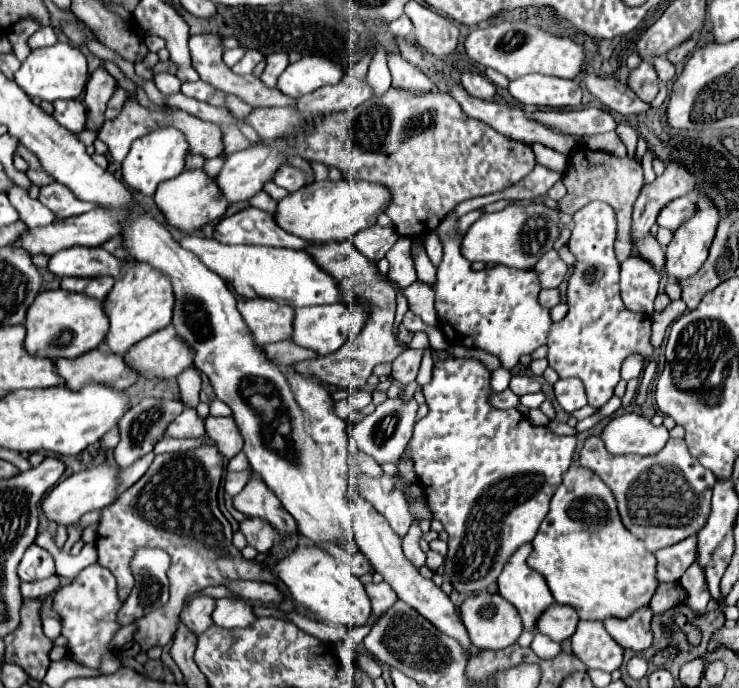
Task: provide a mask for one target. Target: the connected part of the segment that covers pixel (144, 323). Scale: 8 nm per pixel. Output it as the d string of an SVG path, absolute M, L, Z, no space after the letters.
M134 264L124 272L120 280L116 280L102 306L110 322L104 342L112 354L122 356L124 352L128 352L130 346L170 324L174 308L172 284L168 276L164 276L160 270L150 268L150 264Z

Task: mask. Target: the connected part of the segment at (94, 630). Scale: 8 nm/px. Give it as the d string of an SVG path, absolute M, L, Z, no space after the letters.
M90 564L86 566L84 570L78 572L78 576L66 584L66 586L60 586L54 594L54 600L52 600L52 610L60 616L62 620L62 634L68 638L68 652L82 664L82 666L88 666L88 668L98 668L100 664L100 658L102 654L106 654L108 650L108 644L110 640L114 638L114 634L118 632L118 622L116 622L116 612L120 610L120 600L118 600L118 594L116 594L116 578L112 576L112 572L108 572L104 566L100 564Z

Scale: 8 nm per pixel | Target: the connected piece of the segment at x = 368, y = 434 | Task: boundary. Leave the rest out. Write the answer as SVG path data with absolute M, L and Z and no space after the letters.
M402 392L396 398L386 398L386 402L376 406L376 410L370 416L366 416L354 424L352 436L356 438L358 450L370 454L378 464L384 464L384 462L398 464L400 454L404 452L408 440L412 438L412 430L416 424L416 410L418 410L416 400L414 398L404 400Z

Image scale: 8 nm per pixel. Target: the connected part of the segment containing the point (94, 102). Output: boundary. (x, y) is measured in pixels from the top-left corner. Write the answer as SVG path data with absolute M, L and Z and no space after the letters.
M98 68L86 84L86 96L84 96L84 104L86 104L86 110L88 110L86 130L98 132L102 128L106 102L110 100L112 90L114 90L114 78L106 70Z

